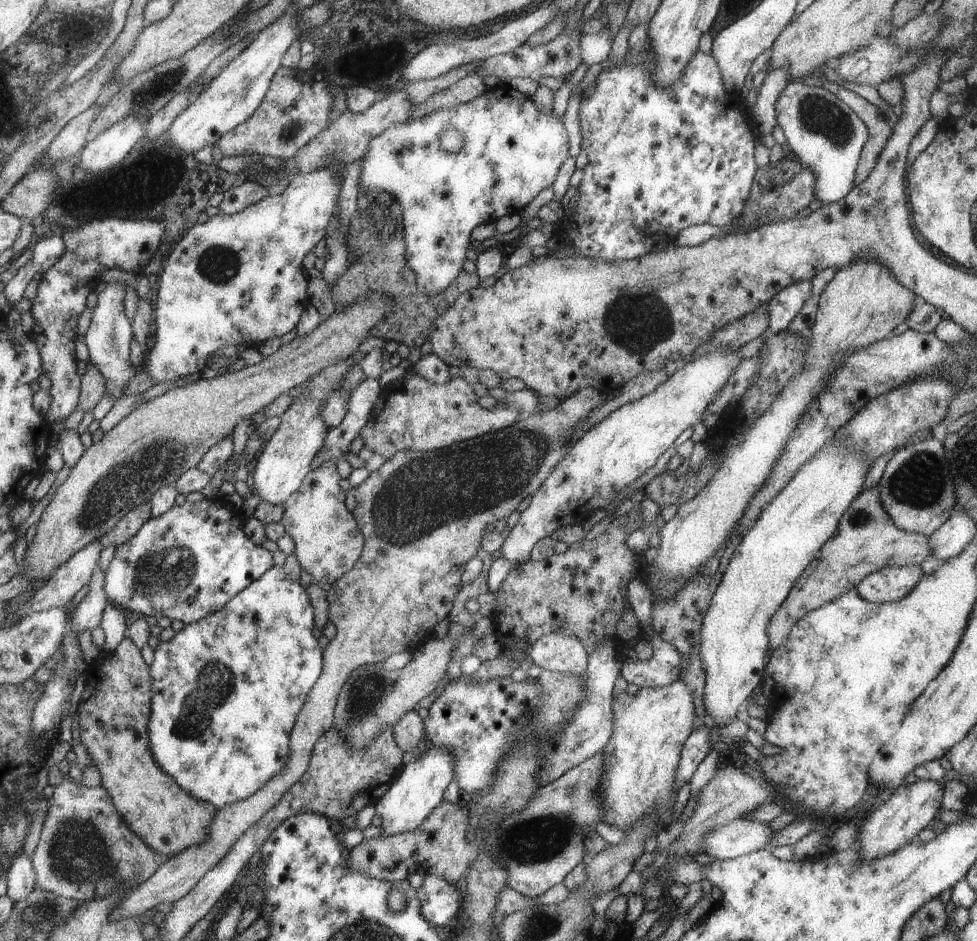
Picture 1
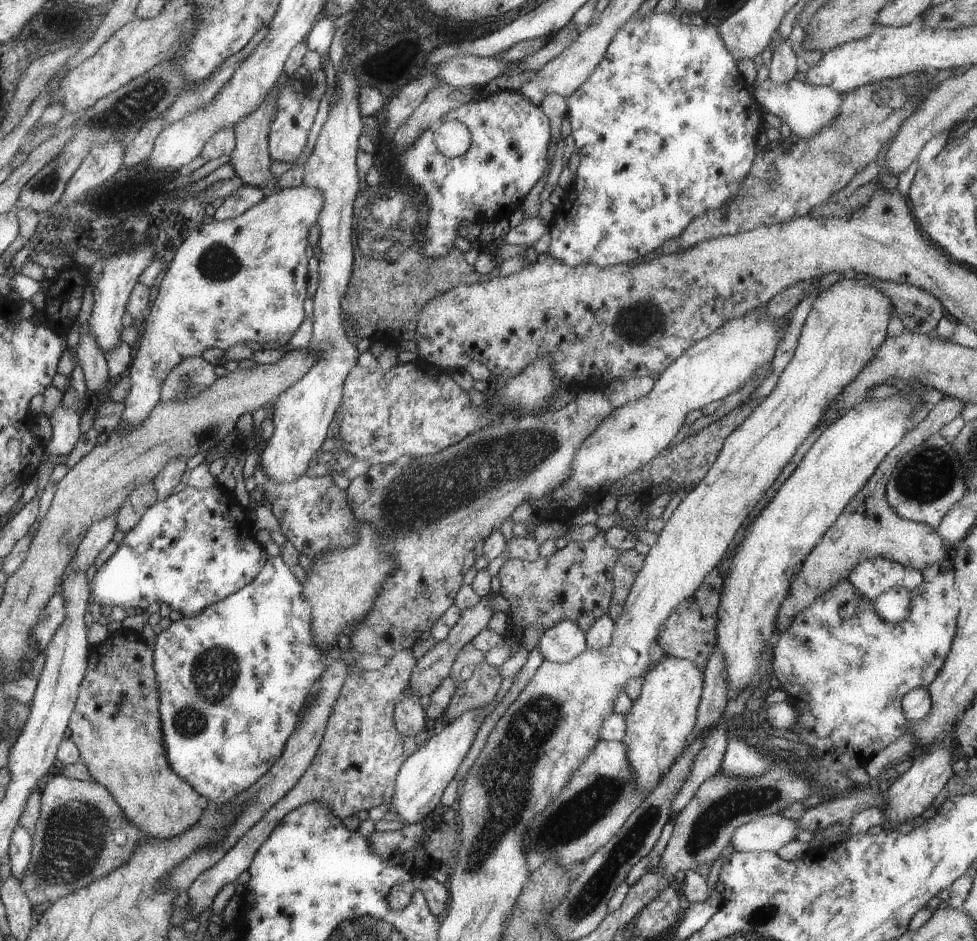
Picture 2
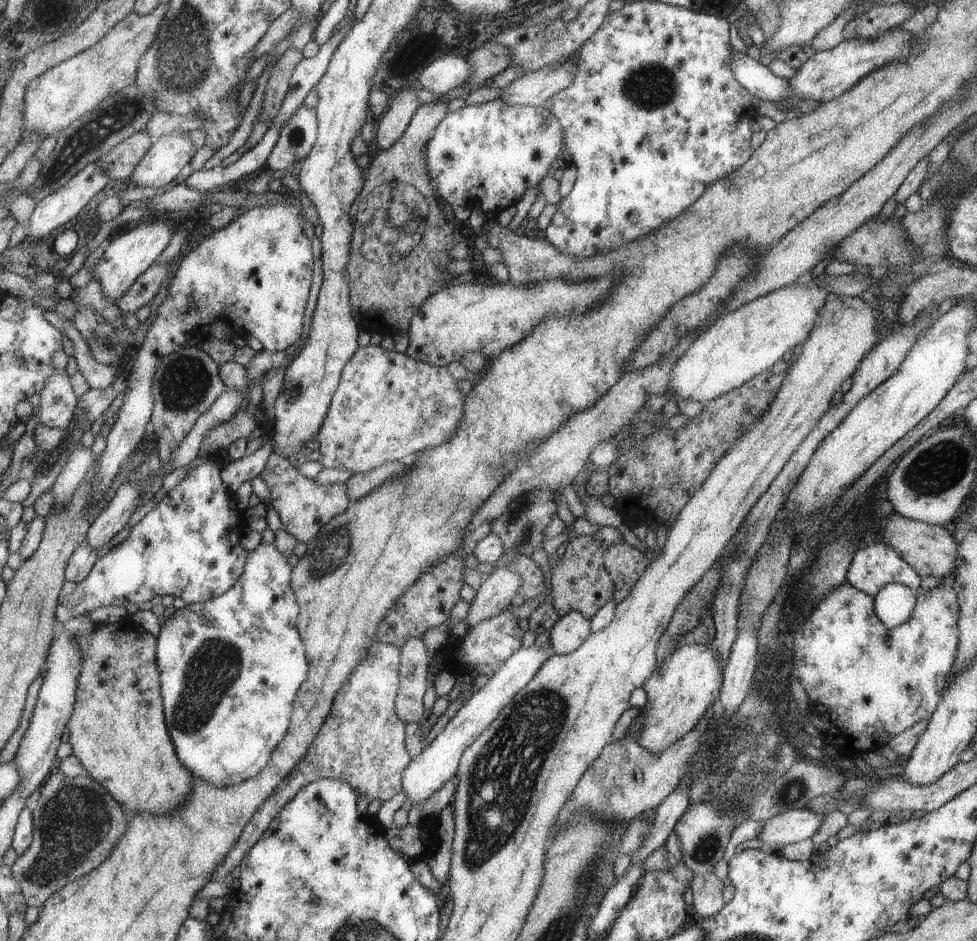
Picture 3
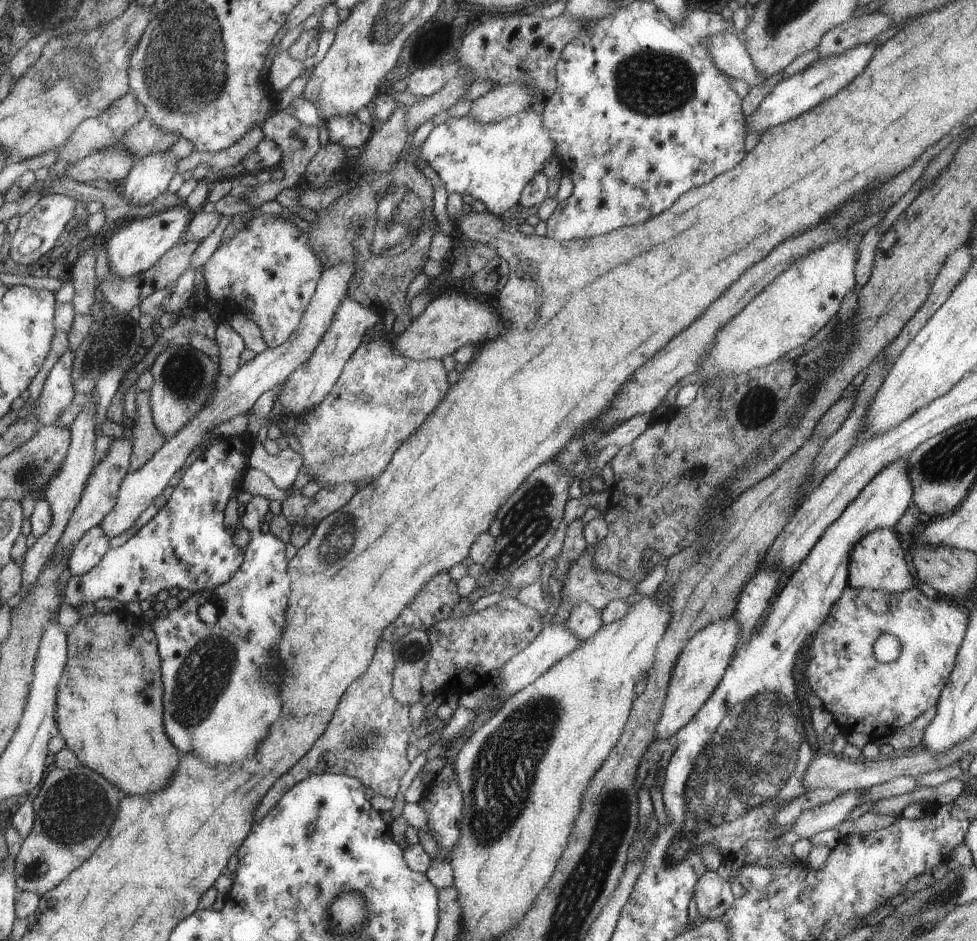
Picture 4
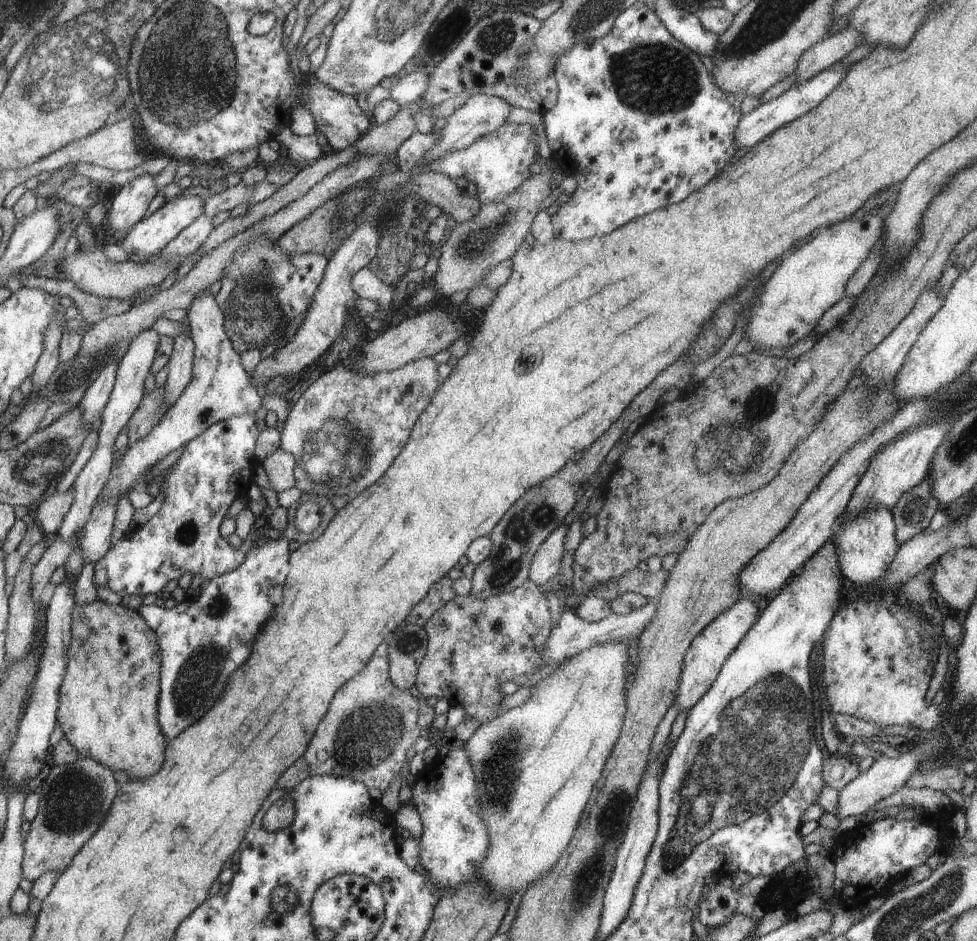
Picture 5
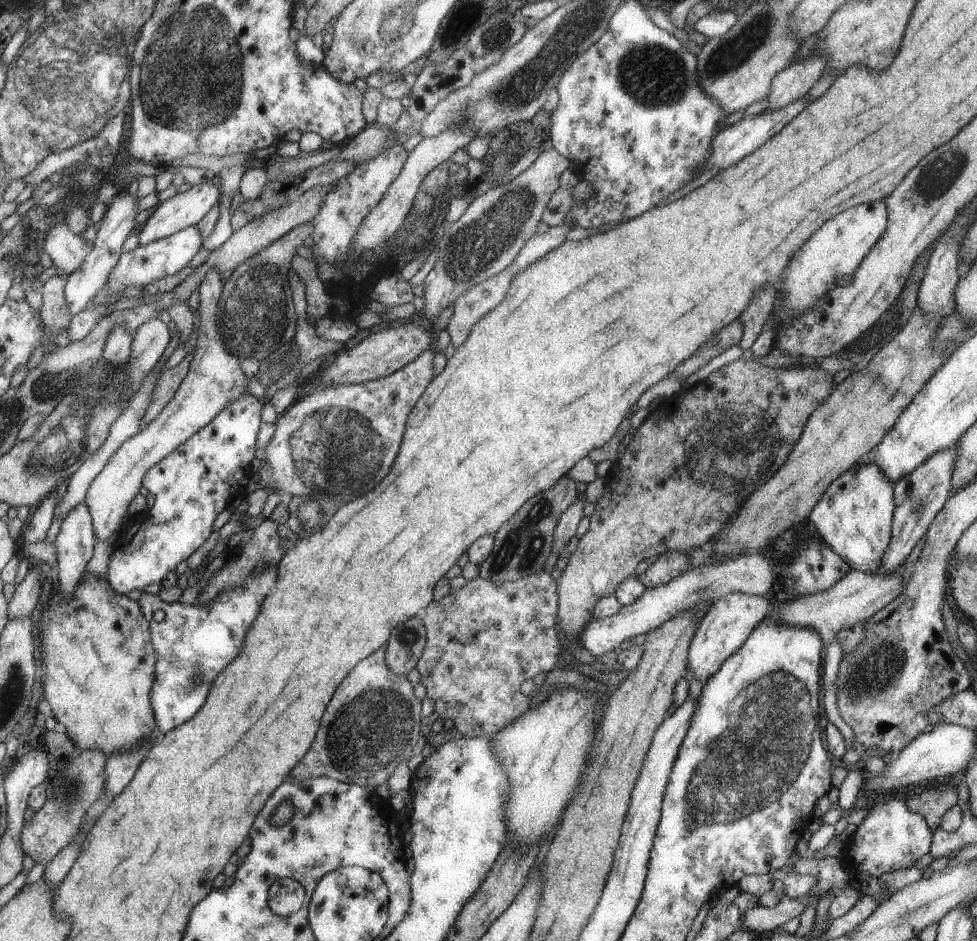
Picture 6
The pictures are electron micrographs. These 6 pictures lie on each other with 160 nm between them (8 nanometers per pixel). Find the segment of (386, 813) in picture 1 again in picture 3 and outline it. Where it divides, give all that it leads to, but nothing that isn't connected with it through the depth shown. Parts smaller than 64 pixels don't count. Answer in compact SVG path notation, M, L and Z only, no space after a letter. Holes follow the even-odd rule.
M533 644L519 651L504 660L494 669L494 675L481 680L476 691L471 694L465 704L455 713L455 716L448 721L444 729L436 739L428 746L424 746L422 754L411 761L403 776L403 791L408 800L414 804L424 802L430 798L436 790L440 790L448 780L456 777L460 758L464 750L484 732L484 730L498 717L498 714L513 702L513 699L522 691L522 688L532 681L532 678L539 672L540 666L550 658L552 650Z

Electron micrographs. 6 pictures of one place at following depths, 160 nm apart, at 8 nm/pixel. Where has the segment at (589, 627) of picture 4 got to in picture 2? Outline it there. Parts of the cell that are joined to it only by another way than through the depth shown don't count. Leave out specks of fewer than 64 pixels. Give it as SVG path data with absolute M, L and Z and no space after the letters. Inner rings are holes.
M563 621L546 629L536 648L543 660L567 663L588 650L586 633L574 621Z

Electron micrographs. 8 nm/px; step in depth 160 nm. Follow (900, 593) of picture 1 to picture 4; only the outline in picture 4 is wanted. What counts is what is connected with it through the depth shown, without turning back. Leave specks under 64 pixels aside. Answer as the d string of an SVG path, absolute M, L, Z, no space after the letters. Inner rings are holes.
M891 528L869 532L851 552L850 583L855 589L872 589L885 593L903 593L919 584L910 565L903 536Z

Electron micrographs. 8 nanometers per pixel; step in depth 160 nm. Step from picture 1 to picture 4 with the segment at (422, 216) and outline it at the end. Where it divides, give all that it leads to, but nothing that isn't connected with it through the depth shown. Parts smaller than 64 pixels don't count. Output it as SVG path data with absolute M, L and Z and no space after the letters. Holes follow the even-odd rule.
M524 109L491 123L481 123L470 114L450 117L433 128L422 147L416 148L416 155L436 171L449 194L468 194L481 200L488 212L500 216L518 204L524 186L542 172L550 158L555 158L556 151L558 145L547 131L543 116Z

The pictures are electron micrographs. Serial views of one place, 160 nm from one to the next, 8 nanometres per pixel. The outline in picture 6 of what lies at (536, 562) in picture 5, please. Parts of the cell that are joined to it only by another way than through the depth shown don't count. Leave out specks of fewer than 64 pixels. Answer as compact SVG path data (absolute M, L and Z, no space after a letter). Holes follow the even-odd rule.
M578 498L560 515L554 529L551 551L547 554L543 570L548 570L548 572L554 570L554 564L560 558L560 550L575 536L578 523L584 516L584 503Z

